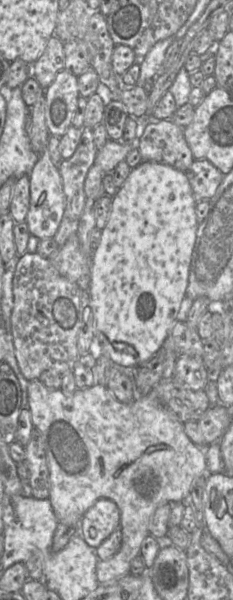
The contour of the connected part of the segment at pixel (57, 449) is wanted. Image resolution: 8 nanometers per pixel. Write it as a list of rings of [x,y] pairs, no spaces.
[[[35,379],[29,381],[28,402],[32,423],[42,434],[45,443],[47,464],[50,473],[50,493],[48,499],[50,500],[58,522],[62,524],[80,524],[85,512],[101,498],[114,501],[119,508],[120,528],[122,531],[121,547],[110,559],[98,560],[96,565],[96,575],[99,584],[116,582],[130,574],[131,562],[136,556],[140,555],[142,542],[150,534],[149,524],[155,510],[164,504],[188,501],[193,481],[200,476],[207,475],[204,447],[196,446],[186,435],[184,423],[173,412],[163,406],[154,396],[150,396],[149,394],[138,395],[134,401],[122,403],[114,397],[112,392],[107,388],[107,385],[94,384],[88,388],[76,389],[72,395],[65,395],[60,389],[49,389],[39,379]]]

